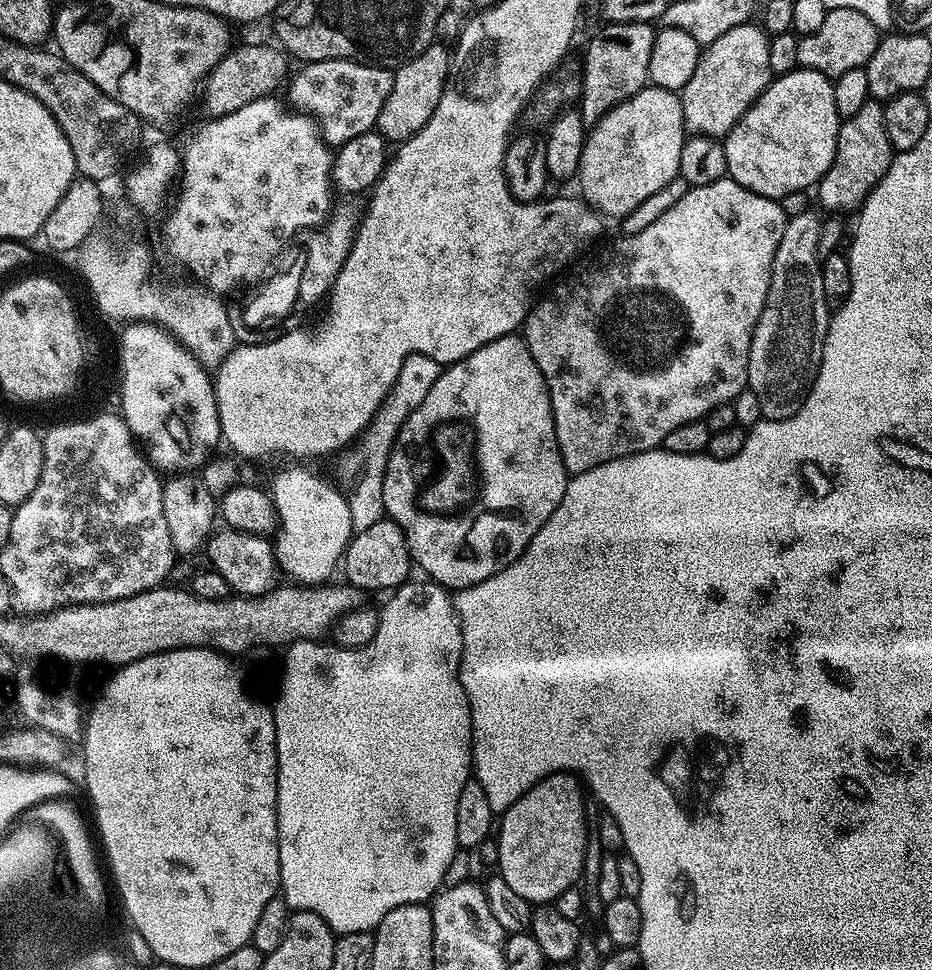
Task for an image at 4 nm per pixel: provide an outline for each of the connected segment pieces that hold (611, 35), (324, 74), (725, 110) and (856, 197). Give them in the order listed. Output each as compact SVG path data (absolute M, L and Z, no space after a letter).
M642 21L608 22L603 26L605 28L589 42L584 52L584 85L581 83L578 88L578 111L588 126L646 87L649 83L650 50L654 50L657 34L651 23Z
M313 60L301 68L304 69L297 76L295 73L287 85L292 103L289 105L315 121L325 144L339 146L375 129L378 114L390 94L393 73L389 69L353 60Z
M747 22L726 31L701 51L694 75L679 93L685 133L717 138L728 135L774 79L770 70L769 39L759 23Z
M870 98L855 114L843 117L838 130L834 162L830 162L830 170L826 170L826 174L820 179L814 192L815 199L820 199L825 213L855 213L875 193L878 182L884 179L893 163L894 153L890 138L886 138L884 104Z

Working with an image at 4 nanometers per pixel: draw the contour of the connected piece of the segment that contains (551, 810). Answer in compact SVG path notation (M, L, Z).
M555 772L524 792L522 798L518 798L518 802L510 805L499 817L498 835L495 837L500 859L498 875L504 879L506 886L510 886L510 890L514 890L514 894L522 894L522 898L526 898L533 906L544 906L556 901L562 890L573 887L581 879L584 847L590 829L585 819L586 798L580 793L579 783L581 781L575 775Z

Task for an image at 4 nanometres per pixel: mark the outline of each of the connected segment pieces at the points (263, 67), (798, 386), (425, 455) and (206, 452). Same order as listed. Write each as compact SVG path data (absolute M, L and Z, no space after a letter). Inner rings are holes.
M244 44L241 48L236 46L220 59L202 90L202 100L204 96L209 117L225 116L242 106L250 106L250 102L271 97L279 90L280 83L282 88L290 76L290 60L283 48L272 44Z
M812 210L789 219L788 225L782 230L782 242L778 242L778 250L774 250L772 281L768 287L764 309L752 335L747 382L750 391L758 394L762 417L766 420L785 420L799 410L808 397L808 391L812 389L822 362L822 346L828 333L830 305L824 293L822 260L816 255L821 223L821 217L816 217Z
M519 335L503 336L494 342L490 342L486 346L482 346L478 350L474 350L464 360L459 360L456 364L449 364L443 369L438 378L438 382L434 382L434 386L430 386L430 394L426 394L426 398L422 398L422 402L411 414L406 418L406 422L401 426L400 432L396 435L396 441L392 447L392 452L388 456L388 464L384 467L382 473L382 483L378 489L382 501L382 508L385 508L387 519L393 520L402 530L402 534L408 543L408 553L412 555L415 567L421 568L425 572L429 581L435 582L449 590L459 590L469 588L478 582L482 582L486 578L490 578L494 574L498 574L498 570L502 570L510 562L514 562L523 556L528 550L528 544L534 538L534 534L538 534L538 530L542 530L542 526L546 522L546 518L550 518L550 514L554 514L554 510L558 506L558 502L562 502L562 494L566 494L566 486L570 479L570 474L566 470L566 466L562 462L562 454L558 446L558 438L556 437L556 427L554 426L554 414L552 413L552 403L550 402L550 394L548 393L548 383L544 381L542 370L538 370L538 362L534 362L534 358L530 354L528 344Z
M129 323L118 336L118 341L120 368L124 371L124 377L119 377L118 380L118 408L133 437L139 441L148 459L152 461L152 467L164 474L188 474L202 469L216 452L216 443L219 445L222 440L216 389L209 369L199 364L188 349L183 348L157 324Z

